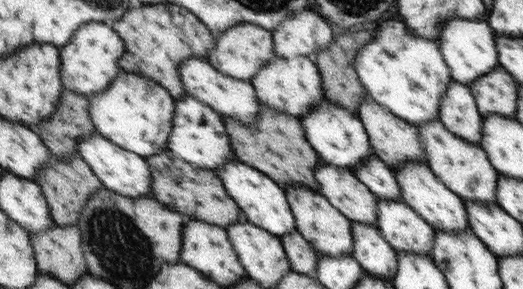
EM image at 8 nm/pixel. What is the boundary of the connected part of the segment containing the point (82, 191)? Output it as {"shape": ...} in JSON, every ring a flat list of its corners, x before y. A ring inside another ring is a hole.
{"shape":[[72,156,69,160,52,158,34,180,43,187,43,194,50,204,52,217,58,226,77,225,87,199,100,188,104,188,103,181,81,156]]}

